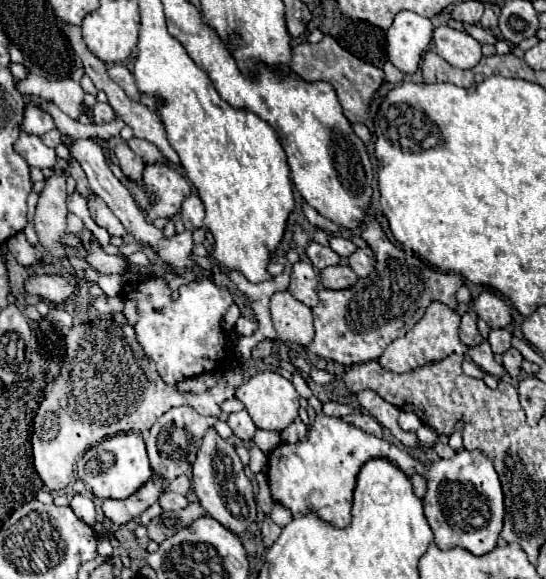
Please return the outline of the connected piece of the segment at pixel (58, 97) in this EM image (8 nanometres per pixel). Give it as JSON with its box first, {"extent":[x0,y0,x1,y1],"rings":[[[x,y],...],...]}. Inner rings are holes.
{"extent":[17,74,83,120],"rings":[[[27,74],[27,78],[17,80],[17,90],[21,94],[35,94],[45,100],[51,100],[59,106],[61,112],[71,116],[73,120],[79,118],[83,108],[83,88],[75,80],[47,80],[37,74]]]}

